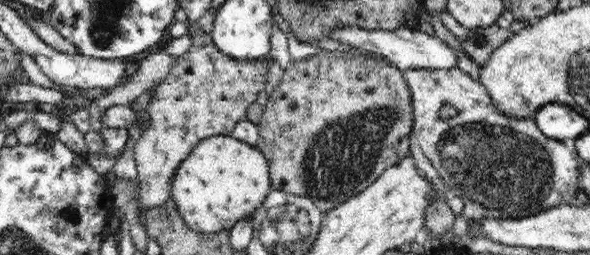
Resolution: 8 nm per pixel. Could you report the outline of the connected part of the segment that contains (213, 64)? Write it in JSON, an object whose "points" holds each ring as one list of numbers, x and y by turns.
{"points":[[195,22,188,27,192,36,192,44,187,52,176,57,169,74,155,88,146,110,151,119,151,126,142,132,142,136,135,142,134,160,137,166,139,194,137,200,141,202,141,210,160,207,170,199,170,178,177,166,189,156,195,145,203,139,213,136,230,136,239,122,247,119,247,110,256,102,258,94,265,91,265,74,267,74,267,55,252,61,241,61,223,54,211,39,211,33,197,31]]}

